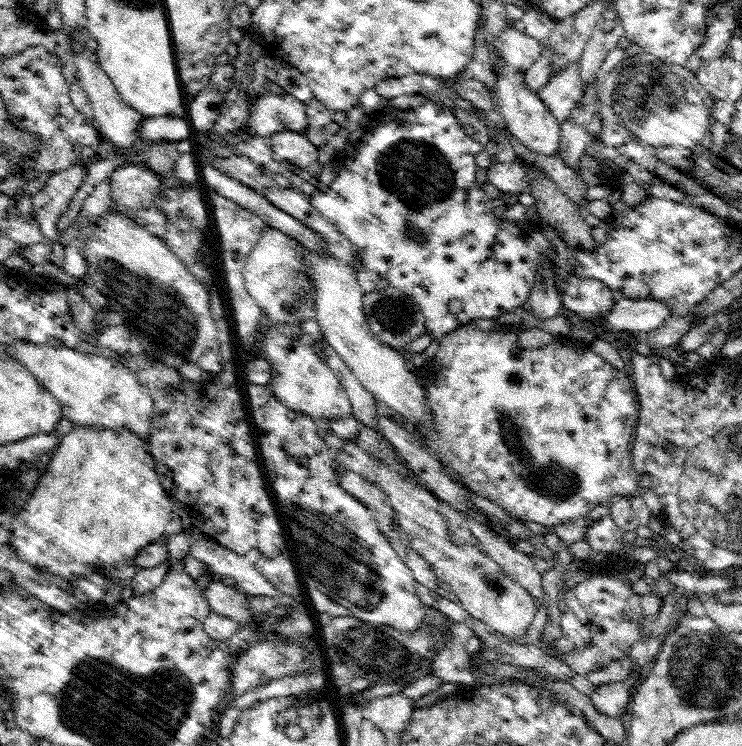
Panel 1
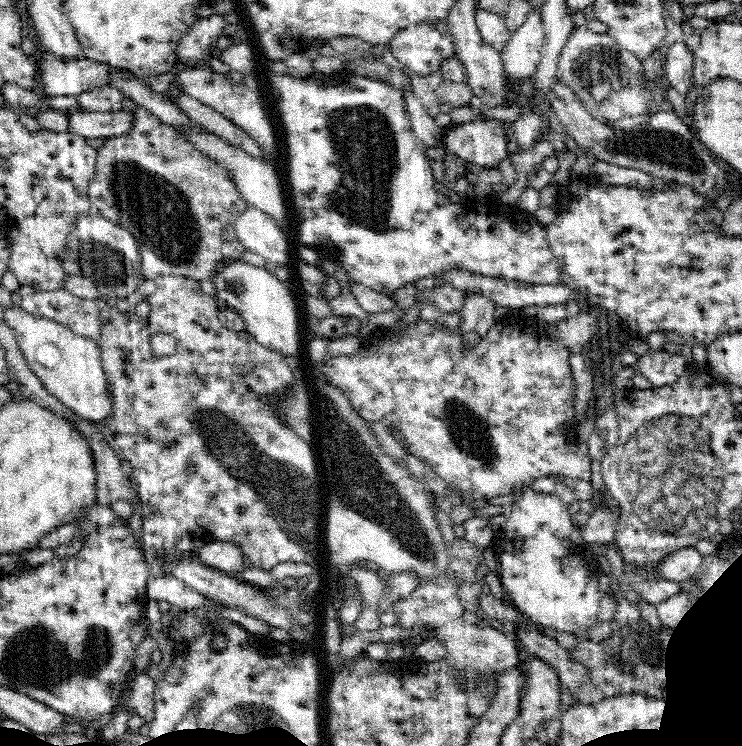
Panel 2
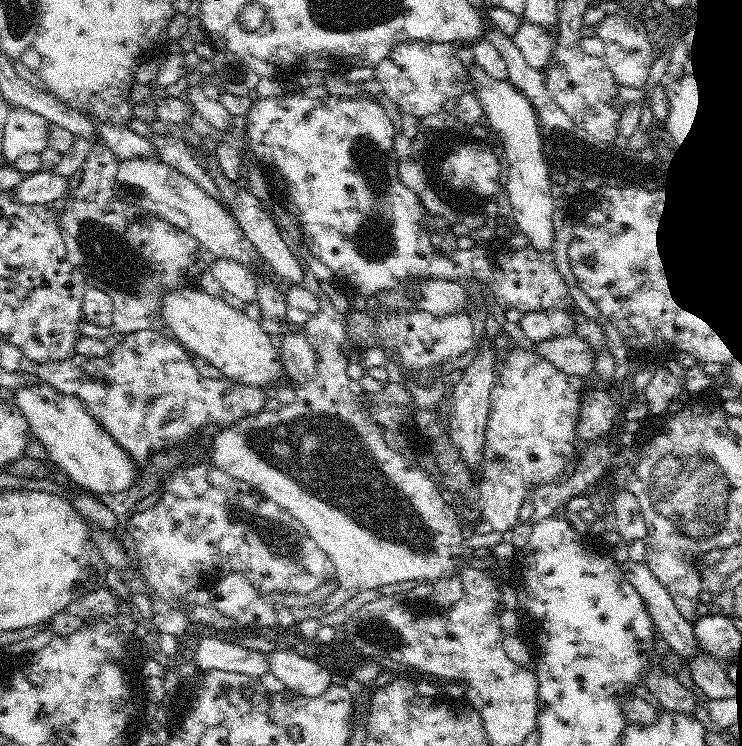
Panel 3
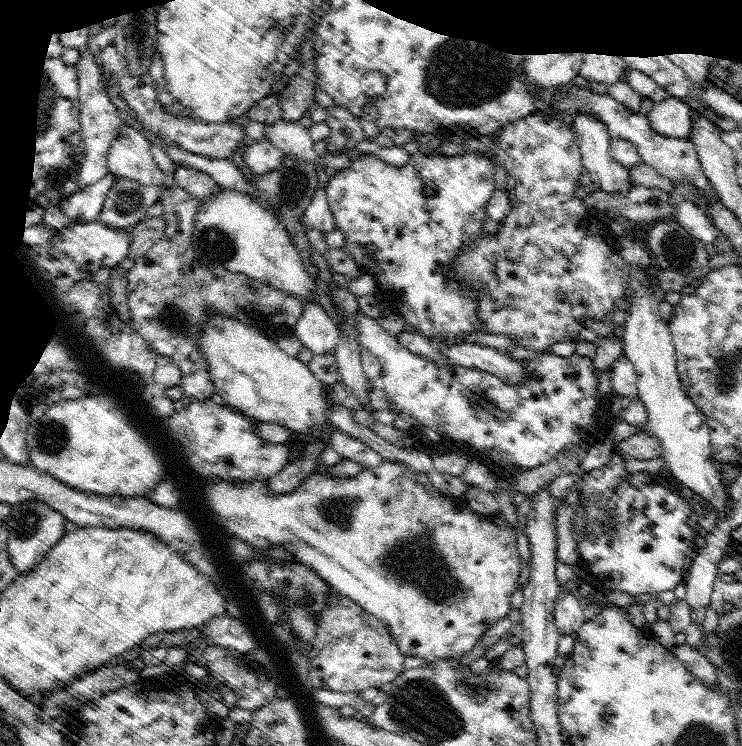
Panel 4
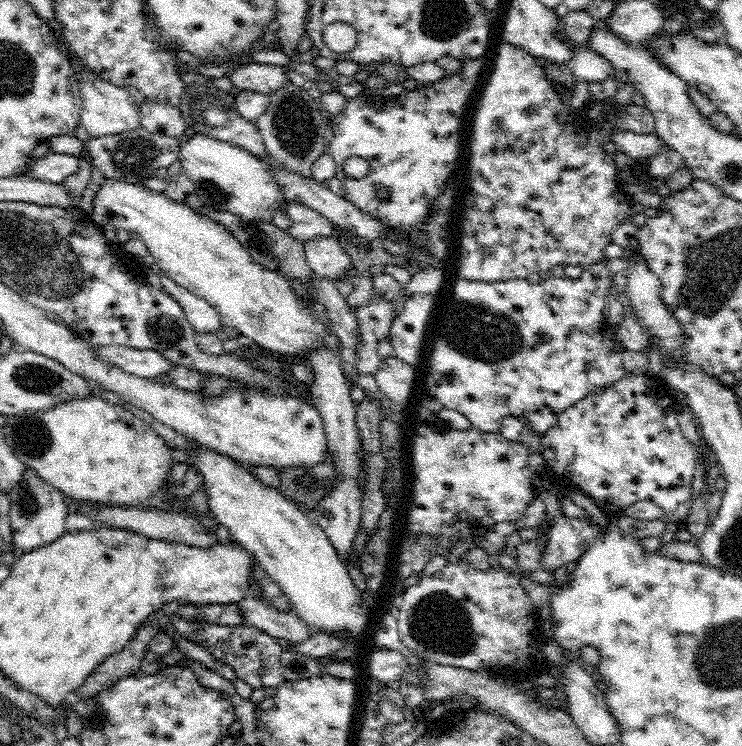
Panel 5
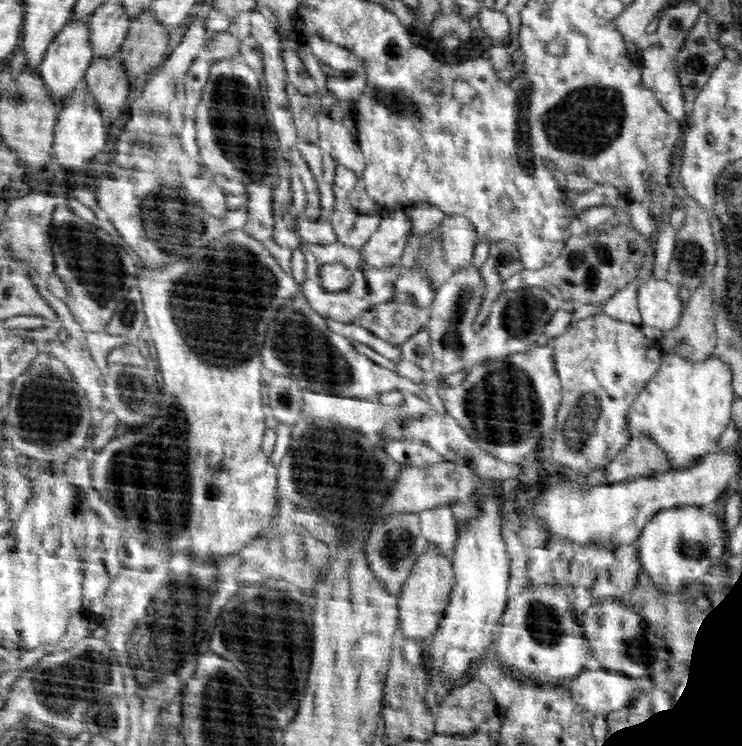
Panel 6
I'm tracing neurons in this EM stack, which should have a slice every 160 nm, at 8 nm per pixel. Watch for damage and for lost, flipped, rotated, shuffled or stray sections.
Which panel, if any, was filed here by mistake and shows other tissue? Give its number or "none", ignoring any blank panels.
6

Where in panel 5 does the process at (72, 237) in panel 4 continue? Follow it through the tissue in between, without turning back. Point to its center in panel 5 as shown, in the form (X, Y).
(22, 188)

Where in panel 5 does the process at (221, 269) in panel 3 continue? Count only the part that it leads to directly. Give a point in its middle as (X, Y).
(326, 259)

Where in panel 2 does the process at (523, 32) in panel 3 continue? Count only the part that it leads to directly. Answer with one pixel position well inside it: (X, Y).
(522, 55)

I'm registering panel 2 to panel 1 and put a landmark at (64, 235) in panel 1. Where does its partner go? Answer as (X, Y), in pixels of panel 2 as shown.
(16, 185)

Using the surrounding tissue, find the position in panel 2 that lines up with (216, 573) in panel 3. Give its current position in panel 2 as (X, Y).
(216, 521)

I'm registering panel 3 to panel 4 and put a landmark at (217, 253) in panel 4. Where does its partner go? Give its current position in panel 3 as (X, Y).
(122, 195)

